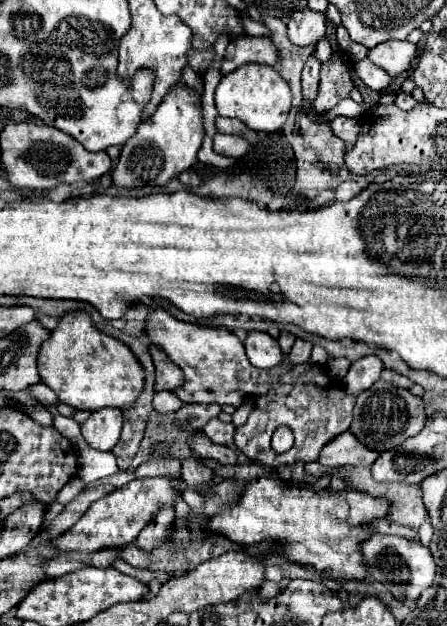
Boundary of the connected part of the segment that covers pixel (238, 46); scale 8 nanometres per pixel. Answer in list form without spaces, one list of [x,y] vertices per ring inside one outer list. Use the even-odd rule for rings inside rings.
[[[239,37],[237,41],[229,43],[221,63],[221,73],[231,73],[231,69],[247,63],[263,63],[275,67],[279,63],[279,51],[267,37]]]

